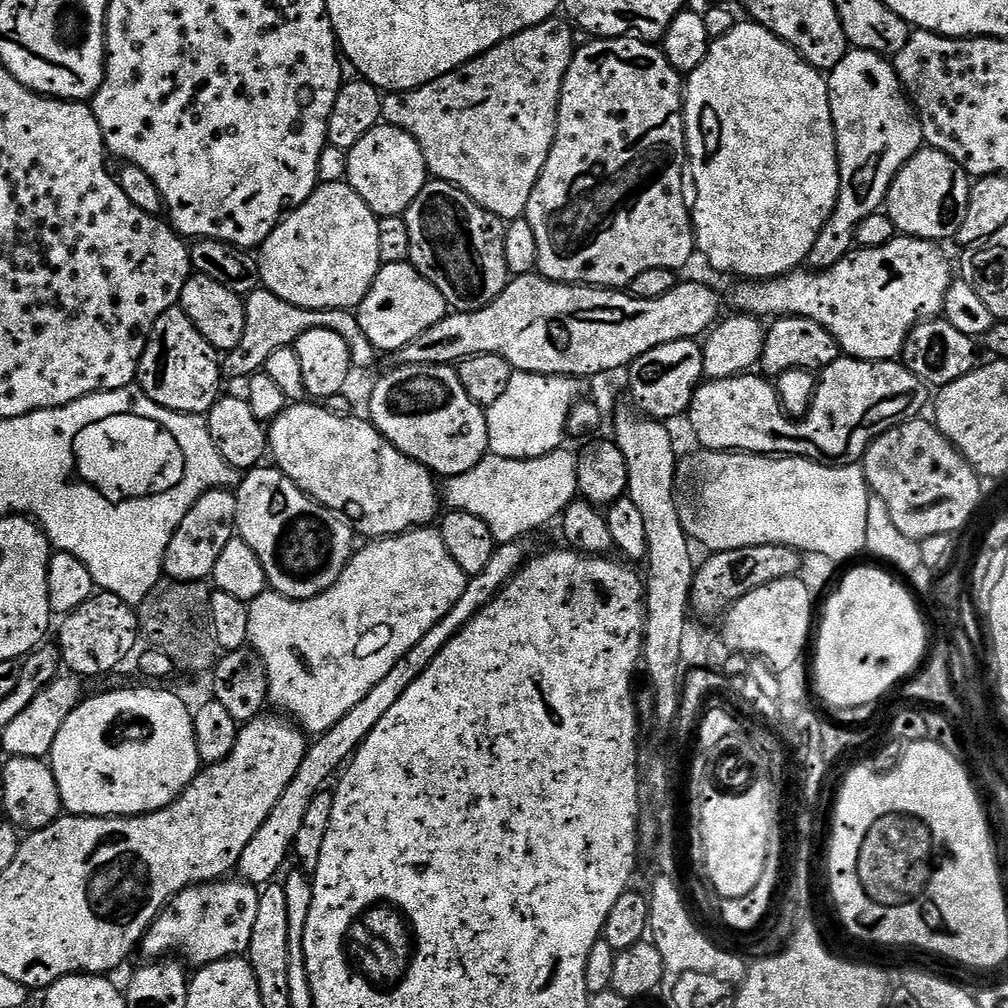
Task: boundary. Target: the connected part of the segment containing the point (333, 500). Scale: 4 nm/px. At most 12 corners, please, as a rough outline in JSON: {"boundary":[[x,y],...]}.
{"boundary":[[316,402],[267,429],[275,467],[364,538],[431,525],[433,473]]}

